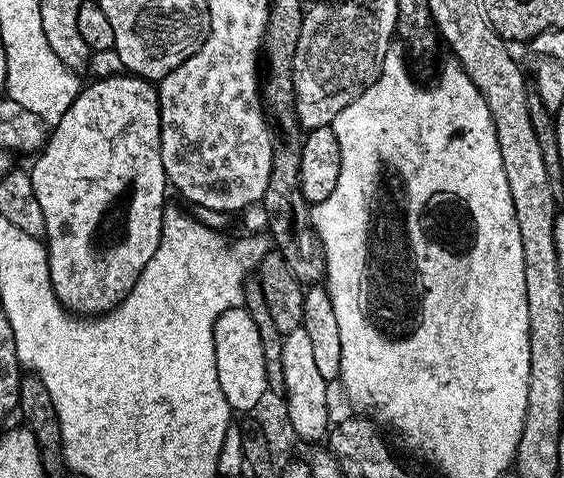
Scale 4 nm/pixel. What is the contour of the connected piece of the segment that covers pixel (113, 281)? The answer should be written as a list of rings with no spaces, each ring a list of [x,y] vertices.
[[[117,73],[84,87],[74,103],[57,115],[45,146],[33,159],[34,167],[28,170],[36,200],[40,200],[44,211],[44,241],[50,255],[52,288],[62,305],[78,316],[105,315],[132,292],[140,272],[144,272],[144,264],[158,253],[162,211],[168,202],[168,183],[160,156],[160,108],[155,83],[137,74]]]

